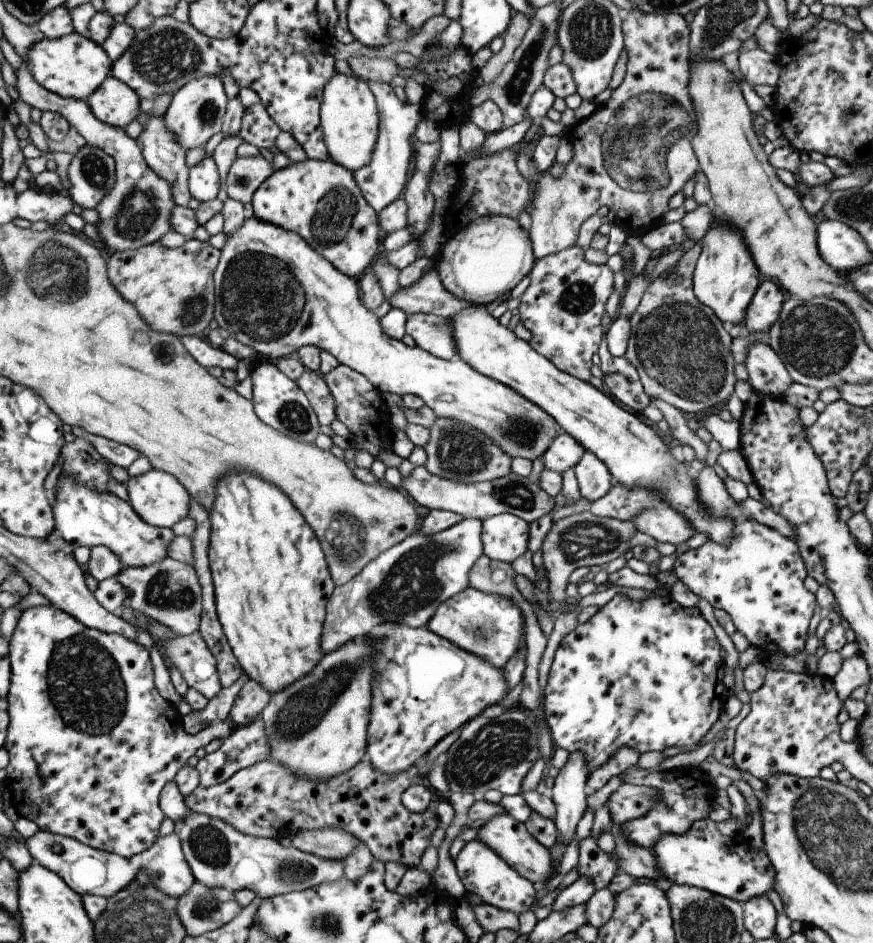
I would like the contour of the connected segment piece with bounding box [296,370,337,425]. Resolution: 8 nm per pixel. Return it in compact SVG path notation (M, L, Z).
M305 370L296 382L307 394L308 400L318 417L319 424L330 425L337 418L336 401L324 376L320 372Z

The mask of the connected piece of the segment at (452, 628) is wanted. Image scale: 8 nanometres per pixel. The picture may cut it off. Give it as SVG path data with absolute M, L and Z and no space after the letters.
M466 587L462 592L444 601L428 621L427 628L434 634L453 642L494 667L503 669L511 656L519 651L524 638L525 621L521 608L502 595L480 592L474 587Z

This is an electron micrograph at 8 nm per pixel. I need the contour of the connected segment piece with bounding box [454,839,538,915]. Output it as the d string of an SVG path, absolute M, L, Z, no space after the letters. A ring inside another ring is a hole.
M481 840L467 842L454 863L463 882L465 894L477 896L482 903L492 905L498 910L515 912L517 915L530 910L538 886L520 876L497 852Z

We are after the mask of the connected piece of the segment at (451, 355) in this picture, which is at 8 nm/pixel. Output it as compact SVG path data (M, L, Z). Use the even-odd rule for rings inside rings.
M412 313L407 317L405 331L422 350L449 361L456 358L457 348L449 319L428 313Z

